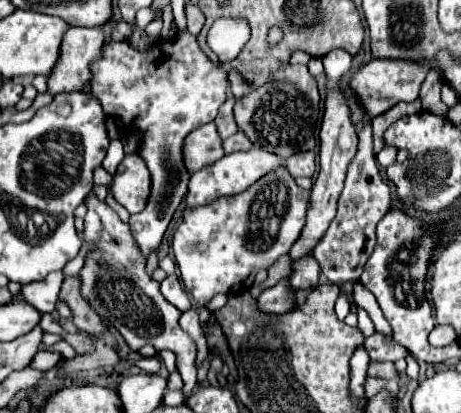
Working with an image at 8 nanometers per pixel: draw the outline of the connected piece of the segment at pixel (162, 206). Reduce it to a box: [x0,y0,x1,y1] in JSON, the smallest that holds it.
[90,31,228,257]

